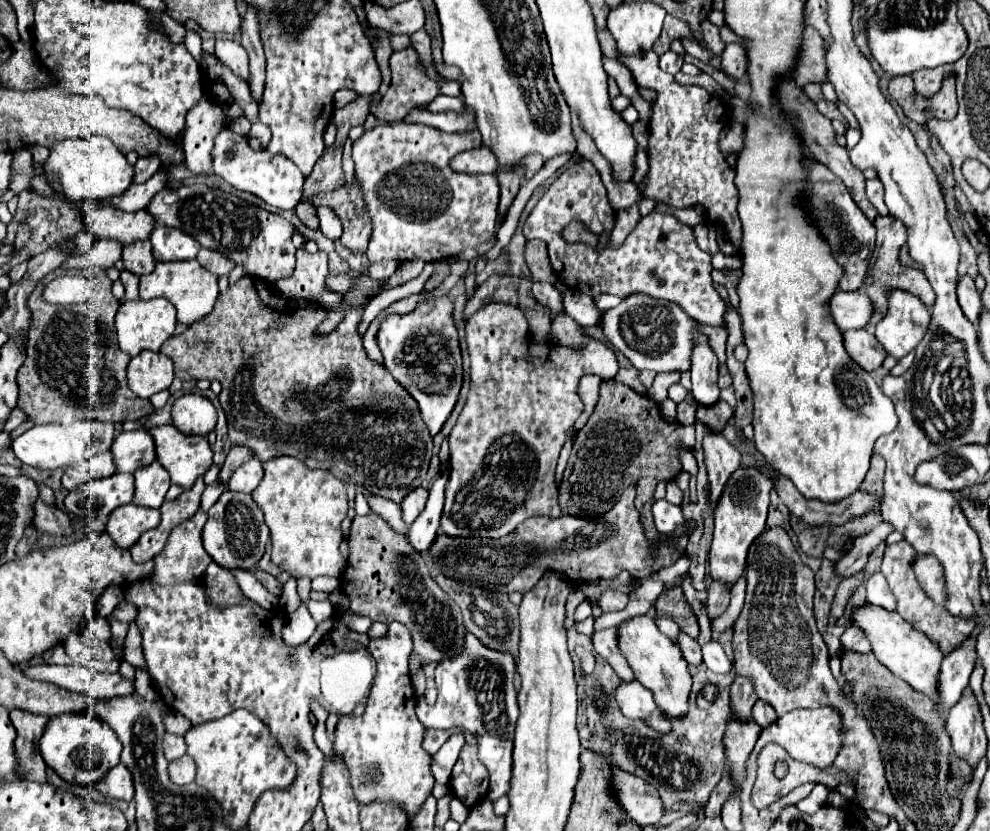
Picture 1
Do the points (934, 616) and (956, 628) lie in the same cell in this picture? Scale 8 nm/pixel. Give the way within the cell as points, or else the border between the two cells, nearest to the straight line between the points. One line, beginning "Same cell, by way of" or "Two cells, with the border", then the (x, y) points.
Same cell, by way of (946, 620)

